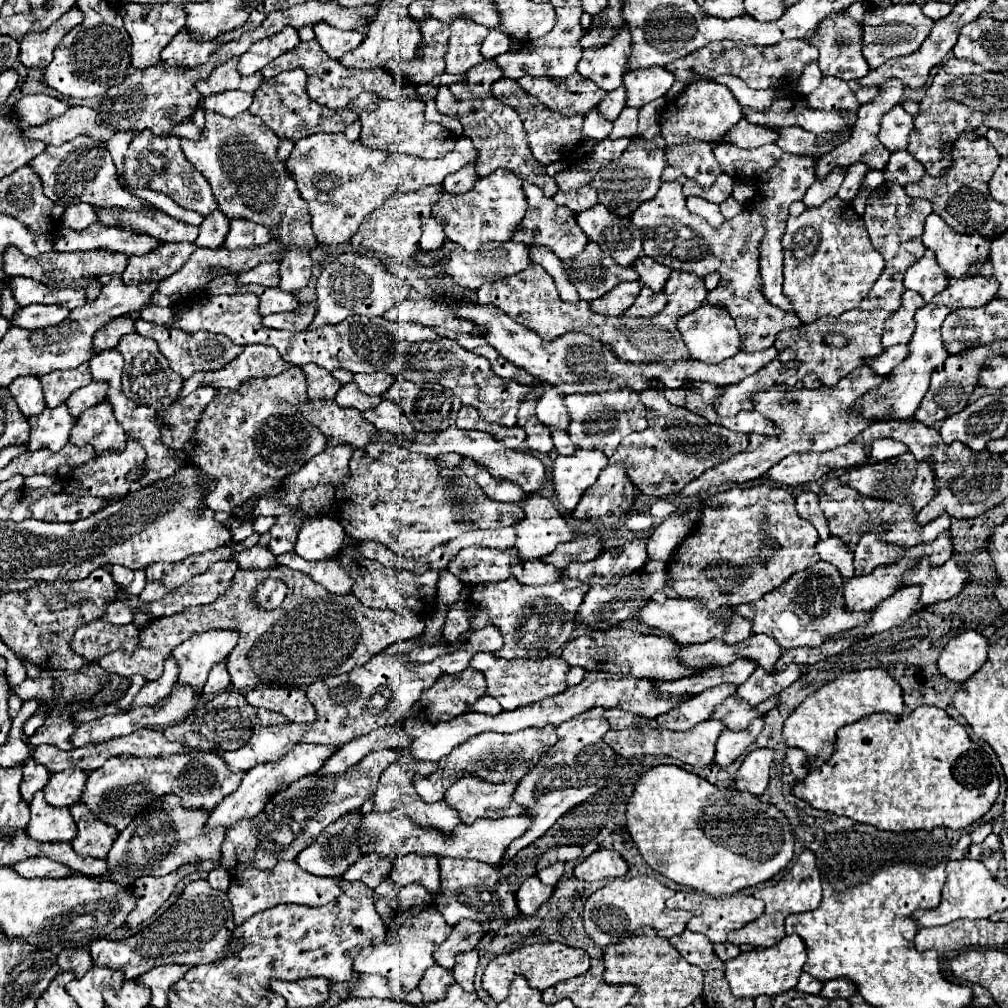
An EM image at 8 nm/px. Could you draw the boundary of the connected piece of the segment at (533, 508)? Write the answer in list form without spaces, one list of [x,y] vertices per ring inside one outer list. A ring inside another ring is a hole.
[[[530,495],[528,501],[524,501],[524,519],[516,525],[516,549],[520,559],[538,559],[542,555],[548,555],[556,549],[558,543],[566,543],[574,539],[574,533],[570,531],[568,521],[554,509],[550,499]]]

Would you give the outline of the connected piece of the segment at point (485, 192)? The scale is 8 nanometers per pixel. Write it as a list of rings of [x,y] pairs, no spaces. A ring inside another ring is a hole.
[[[496,169],[492,175],[480,179],[476,187],[464,195],[448,195],[446,191],[440,195],[440,201],[432,207],[434,215],[446,221],[446,235],[450,241],[458,243],[466,251],[476,251],[484,243],[490,241],[510,241],[520,219],[526,211],[526,195],[522,189],[522,179],[512,175],[512,171]]]

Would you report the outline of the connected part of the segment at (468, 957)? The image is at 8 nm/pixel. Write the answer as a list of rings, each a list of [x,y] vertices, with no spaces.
[[[466,951],[456,955],[456,965],[454,965],[454,979],[456,983],[472,993],[474,991],[474,973],[476,973],[476,965],[478,965],[478,951]]]

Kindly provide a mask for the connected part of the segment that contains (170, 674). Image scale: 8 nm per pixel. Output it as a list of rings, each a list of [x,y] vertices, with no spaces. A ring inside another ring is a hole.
[[[170,657],[164,663],[164,673],[158,681],[146,681],[146,685],[140,689],[140,693],[136,695],[132,709],[136,707],[152,707],[152,709],[160,709],[164,699],[168,699],[168,695],[172,693],[172,687],[178,679],[178,669],[176,669],[176,661]]]

